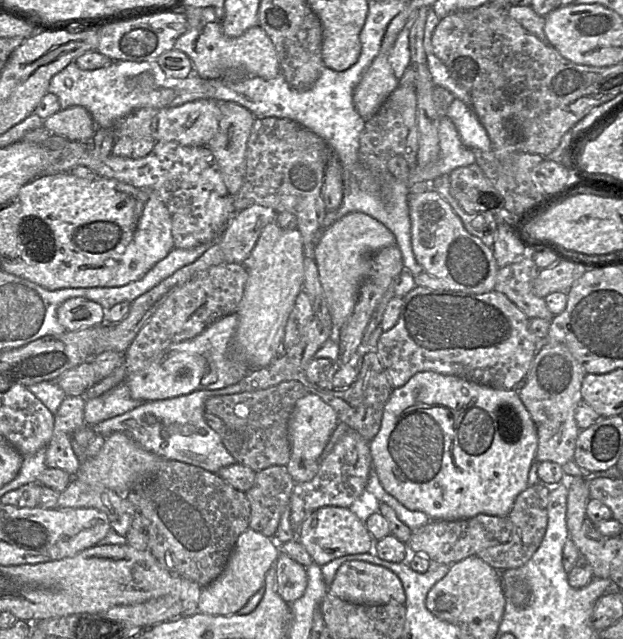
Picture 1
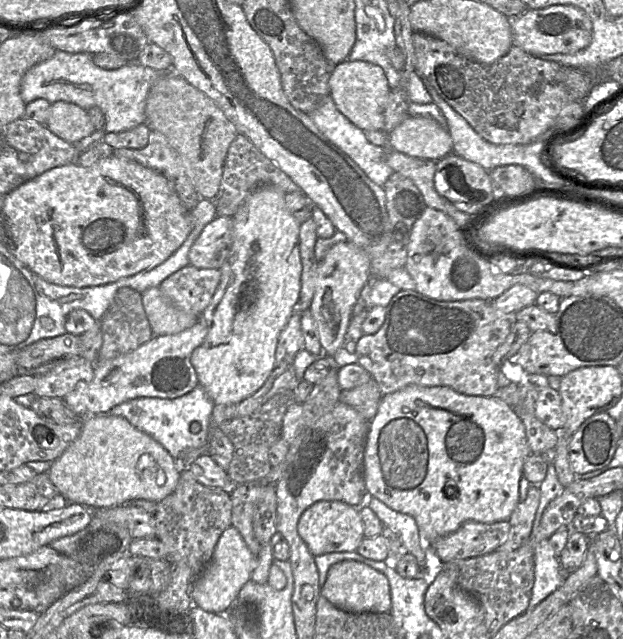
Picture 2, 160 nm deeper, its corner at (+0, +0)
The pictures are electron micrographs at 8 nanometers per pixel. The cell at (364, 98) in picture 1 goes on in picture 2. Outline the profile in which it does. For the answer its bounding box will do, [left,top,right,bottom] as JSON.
[329,61,391,131]

